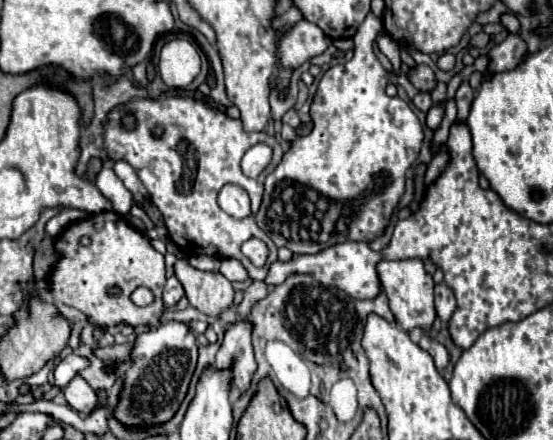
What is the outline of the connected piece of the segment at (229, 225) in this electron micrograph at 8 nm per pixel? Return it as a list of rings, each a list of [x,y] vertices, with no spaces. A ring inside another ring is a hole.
[[[162,97],[162,99],[132,99],[124,105],[117,106],[108,115],[104,123],[104,153],[112,159],[128,161],[142,185],[146,187],[150,201],[162,213],[170,239],[178,245],[178,249],[186,255],[210,255],[216,259],[238,259],[244,269],[248,271],[250,279],[262,281],[266,277],[268,265],[274,263],[278,247],[272,239],[256,225],[254,215],[258,213],[262,191],[264,191],[264,177],[274,171],[274,167],[282,159],[280,143],[266,135],[266,133],[246,133],[242,131],[240,119],[226,117],[224,111],[210,109],[206,103],[196,101],[192,97]],[[126,113],[135,116],[136,126],[132,130],[124,129],[122,117]],[[162,125],[164,135],[160,139],[152,137],[152,127]],[[266,143],[272,147],[274,155],[270,165],[256,177],[250,179],[242,173],[240,161],[244,153],[256,145]],[[224,185],[238,185],[242,187],[252,201],[252,215],[246,219],[234,219],[226,215],[216,199]],[[250,237],[262,239],[270,249],[270,259],[264,267],[254,267],[240,251],[240,245]]]

